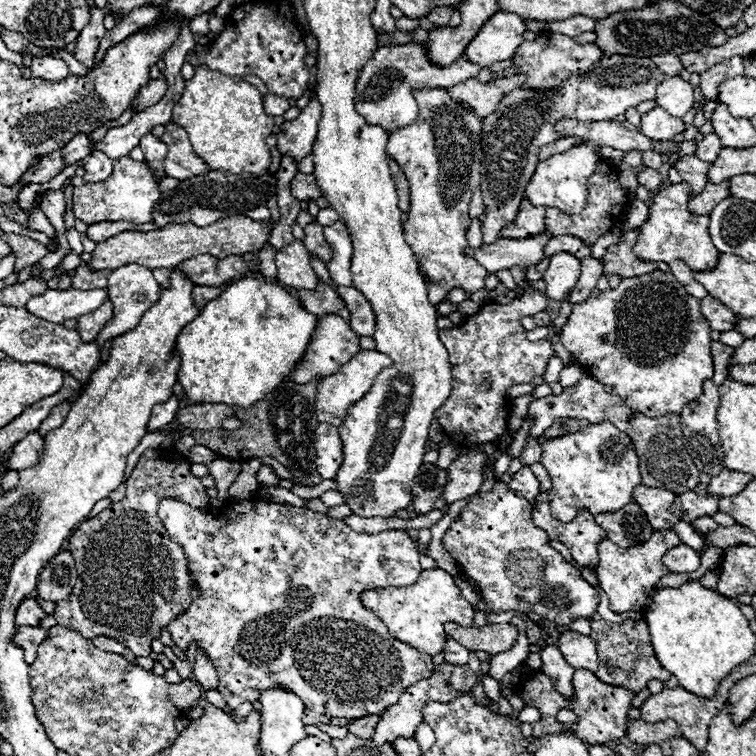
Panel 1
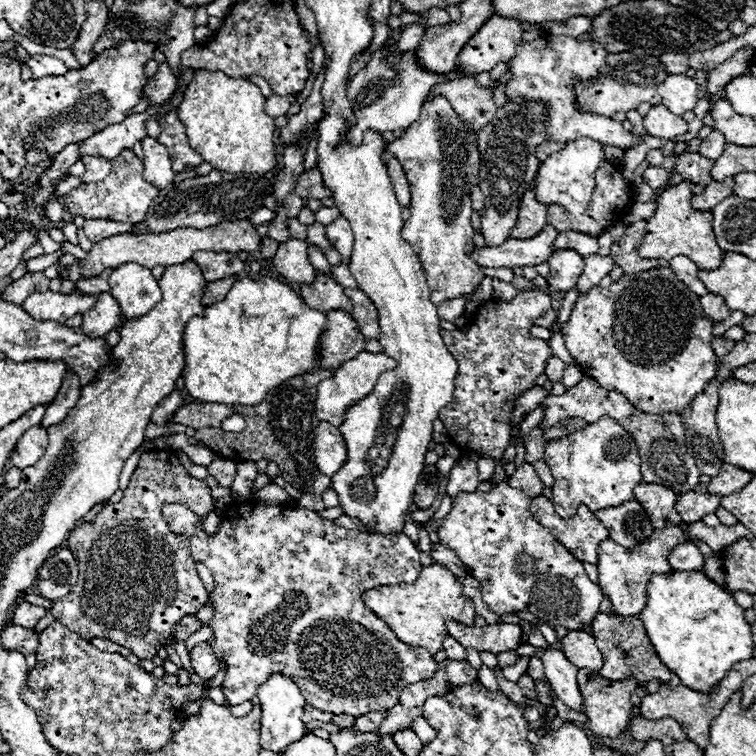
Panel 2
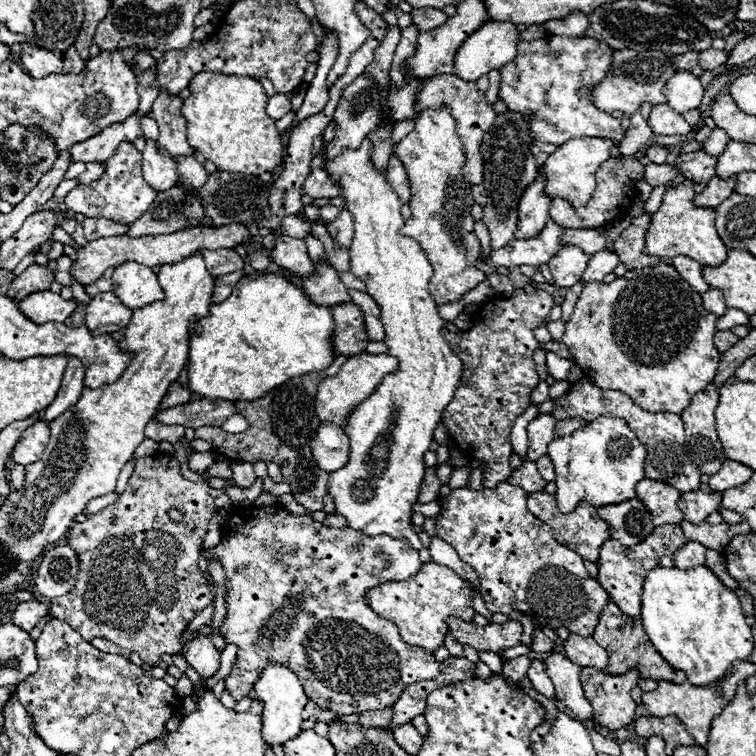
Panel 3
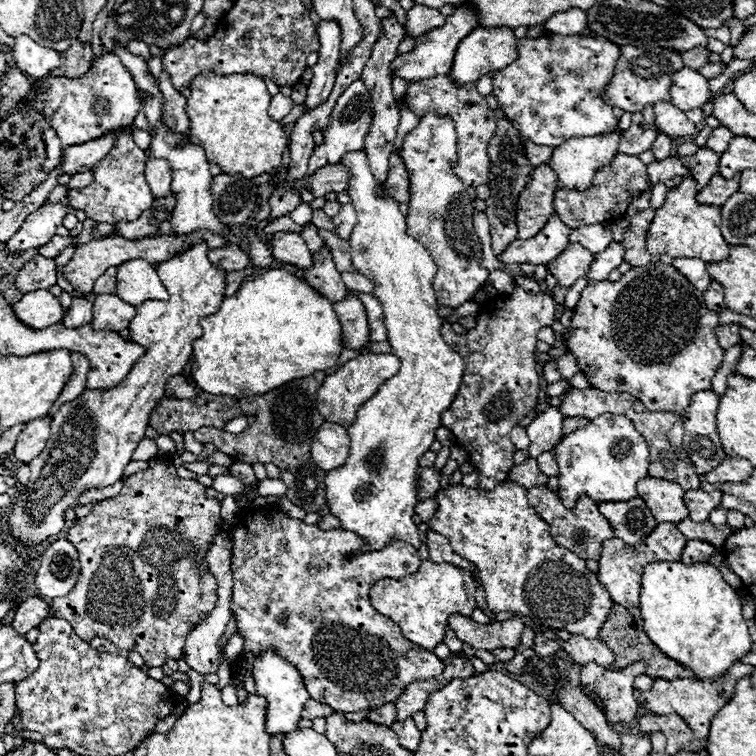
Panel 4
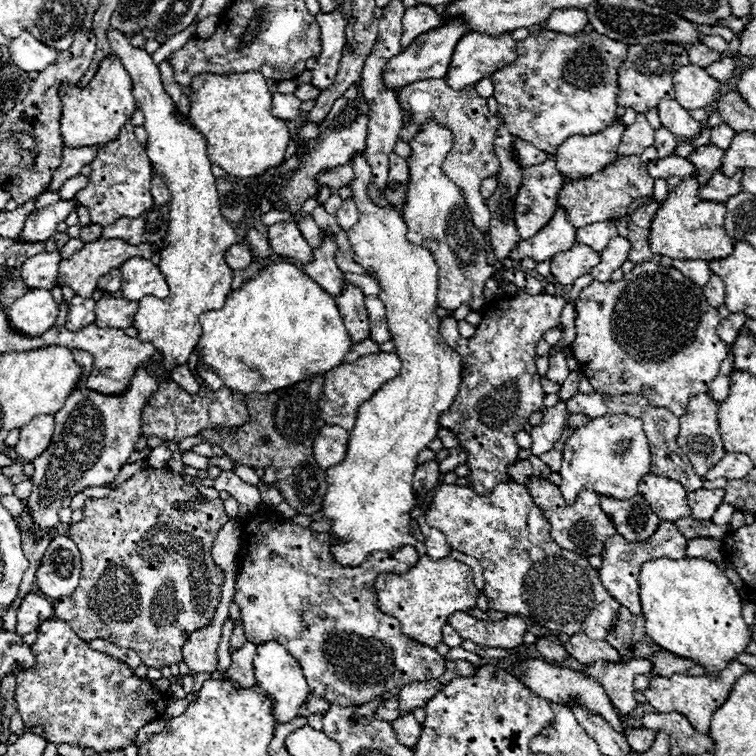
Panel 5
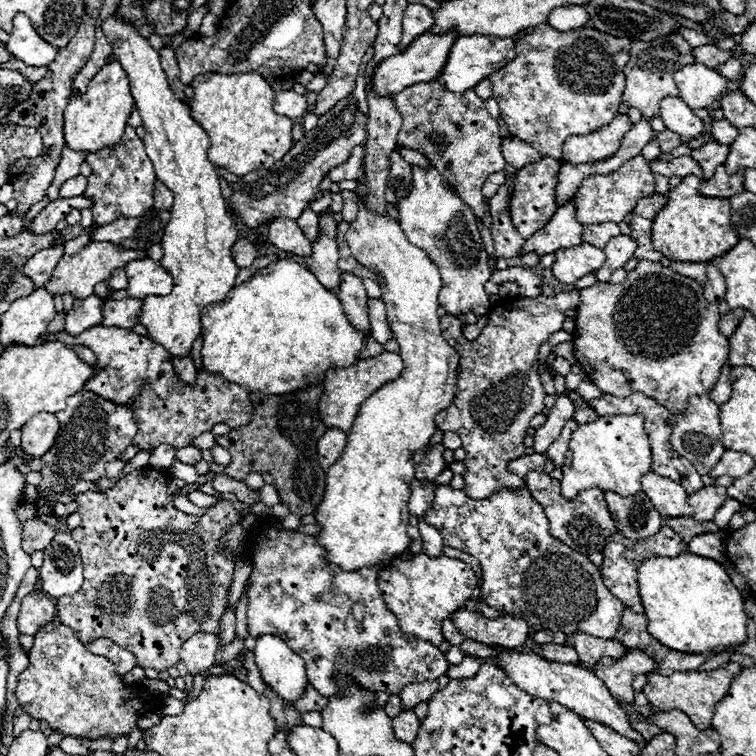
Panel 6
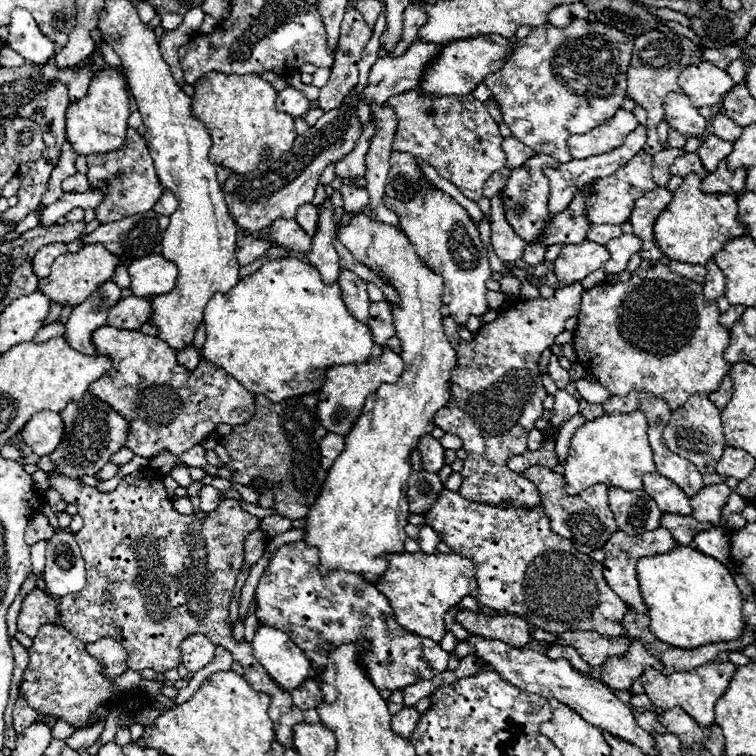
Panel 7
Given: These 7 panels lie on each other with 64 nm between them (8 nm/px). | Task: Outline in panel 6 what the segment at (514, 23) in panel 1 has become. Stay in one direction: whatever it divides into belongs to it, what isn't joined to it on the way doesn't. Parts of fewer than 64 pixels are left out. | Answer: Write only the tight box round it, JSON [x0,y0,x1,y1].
[436,36,516,92]

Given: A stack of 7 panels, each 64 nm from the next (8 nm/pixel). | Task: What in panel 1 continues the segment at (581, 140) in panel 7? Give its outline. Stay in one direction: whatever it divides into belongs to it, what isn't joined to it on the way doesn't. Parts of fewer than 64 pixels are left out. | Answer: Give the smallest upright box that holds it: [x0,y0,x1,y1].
[526,142,600,214]

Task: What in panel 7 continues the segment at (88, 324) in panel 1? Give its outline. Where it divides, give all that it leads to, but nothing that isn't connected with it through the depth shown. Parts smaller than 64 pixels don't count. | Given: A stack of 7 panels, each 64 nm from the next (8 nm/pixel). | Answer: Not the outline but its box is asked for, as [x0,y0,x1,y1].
[108,296,152,330]

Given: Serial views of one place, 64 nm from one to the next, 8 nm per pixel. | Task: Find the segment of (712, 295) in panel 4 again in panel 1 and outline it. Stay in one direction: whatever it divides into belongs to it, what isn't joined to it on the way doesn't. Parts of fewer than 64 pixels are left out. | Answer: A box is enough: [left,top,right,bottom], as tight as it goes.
[700,294,734,332]

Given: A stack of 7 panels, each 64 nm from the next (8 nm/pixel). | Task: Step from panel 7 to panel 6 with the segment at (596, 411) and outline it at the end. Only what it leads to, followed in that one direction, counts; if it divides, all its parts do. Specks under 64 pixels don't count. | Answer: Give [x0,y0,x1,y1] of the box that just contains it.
[570,390,598,424]

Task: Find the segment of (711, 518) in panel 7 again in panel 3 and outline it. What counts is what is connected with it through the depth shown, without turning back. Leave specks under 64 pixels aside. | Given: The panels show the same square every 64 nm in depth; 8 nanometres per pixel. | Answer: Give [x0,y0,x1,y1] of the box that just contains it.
[678,490,722,524]

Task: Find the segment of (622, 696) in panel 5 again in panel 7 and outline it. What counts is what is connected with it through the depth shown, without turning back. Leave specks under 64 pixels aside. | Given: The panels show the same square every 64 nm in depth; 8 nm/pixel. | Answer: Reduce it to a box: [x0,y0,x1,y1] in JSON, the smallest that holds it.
[600,640,662,692]

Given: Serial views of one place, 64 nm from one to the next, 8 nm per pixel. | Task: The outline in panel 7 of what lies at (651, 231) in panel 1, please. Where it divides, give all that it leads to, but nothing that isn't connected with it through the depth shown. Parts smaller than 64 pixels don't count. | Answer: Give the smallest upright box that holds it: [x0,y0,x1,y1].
[654,174,746,266]

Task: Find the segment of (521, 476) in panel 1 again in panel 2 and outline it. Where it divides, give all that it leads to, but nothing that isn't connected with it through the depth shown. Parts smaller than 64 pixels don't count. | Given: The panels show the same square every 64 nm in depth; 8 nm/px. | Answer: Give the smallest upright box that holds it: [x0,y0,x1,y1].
[508,462,544,498]

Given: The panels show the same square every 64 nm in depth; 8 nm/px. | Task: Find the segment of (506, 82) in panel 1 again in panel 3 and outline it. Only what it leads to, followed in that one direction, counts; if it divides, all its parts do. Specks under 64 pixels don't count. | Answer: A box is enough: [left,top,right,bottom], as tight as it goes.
[414,76,496,186]

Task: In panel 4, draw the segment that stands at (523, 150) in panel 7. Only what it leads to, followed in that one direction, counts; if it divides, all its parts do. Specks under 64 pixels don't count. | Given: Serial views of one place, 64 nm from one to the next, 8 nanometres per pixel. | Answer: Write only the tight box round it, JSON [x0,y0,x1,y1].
[524,140,552,166]

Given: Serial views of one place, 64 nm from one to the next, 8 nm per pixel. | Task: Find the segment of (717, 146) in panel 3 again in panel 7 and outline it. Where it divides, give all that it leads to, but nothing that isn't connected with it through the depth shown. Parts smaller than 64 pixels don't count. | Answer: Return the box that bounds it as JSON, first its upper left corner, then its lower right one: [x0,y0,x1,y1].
[712,112,742,140]

